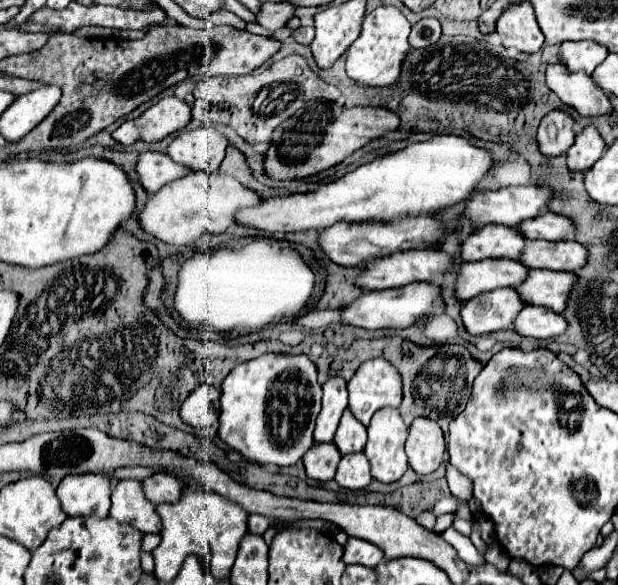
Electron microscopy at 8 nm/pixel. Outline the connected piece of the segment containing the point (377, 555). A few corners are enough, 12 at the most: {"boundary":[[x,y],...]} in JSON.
{"boundary":[[349,537],[343,553],[347,565],[375,567],[383,551]]}

